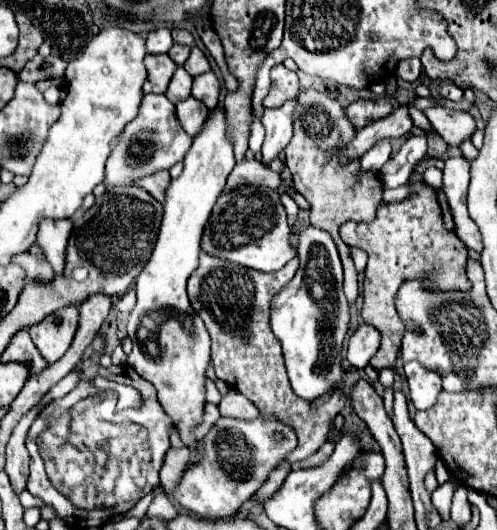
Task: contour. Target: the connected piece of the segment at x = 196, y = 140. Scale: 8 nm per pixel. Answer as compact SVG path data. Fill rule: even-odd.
M215 107L209 111L205 125L193 137L193 145L185 155L183 173L171 181L165 203L163 223L159 229L157 245L151 259L135 279L137 305L129 313L127 331L133 341L129 365L157 389L159 403L173 419L181 439L189 449L197 449L197 439L189 433L191 427L201 423L205 403L205 369L209 363L209 333L201 317L193 311L187 299L187 279L197 269L199 241L211 209L225 189L227 177L235 167L233 141L227 135L225 109ZM159 329L159 333L157 333ZM145 343L157 343L157 357L149 355Z

